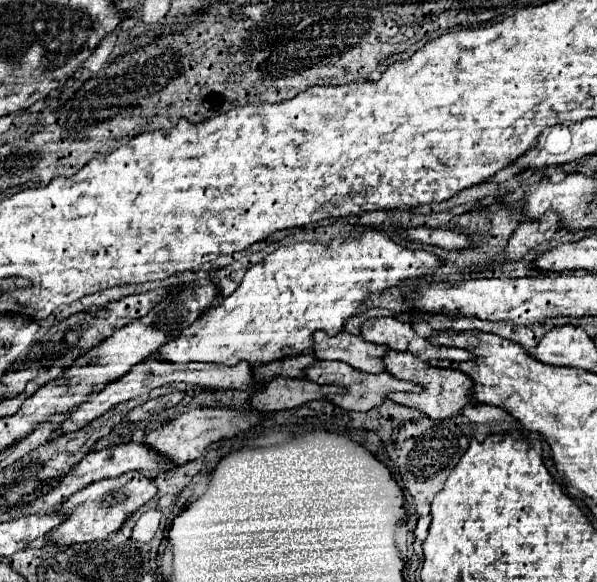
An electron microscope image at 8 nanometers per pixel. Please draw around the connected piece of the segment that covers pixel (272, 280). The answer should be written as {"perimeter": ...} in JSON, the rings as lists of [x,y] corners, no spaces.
{"perimeter":[[[366,227],[360,237],[354,239],[334,239],[330,245],[322,243],[296,243],[292,247],[280,247],[266,255],[262,263],[250,267],[240,283],[240,287],[224,297],[216,307],[208,309],[200,319],[186,327],[178,337],[168,341],[156,351],[160,361],[168,363],[222,363],[236,365],[246,361],[250,365],[272,363],[284,357],[294,357],[312,347],[312,333],[326,331],[336,335],[342,331],[346,319],[354,315],[364,297],[372,291],[382,291],[392,285],[402,285],[408,279],[418,279],[430,271],[436,271],[442,263],[436,255],[428,251],[410,251],[396,245],[388,235]]]}

